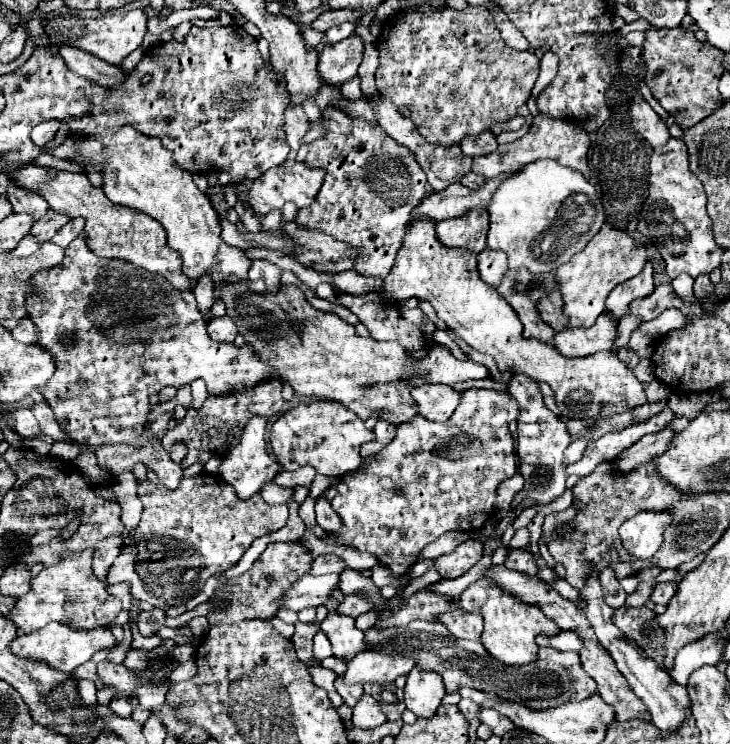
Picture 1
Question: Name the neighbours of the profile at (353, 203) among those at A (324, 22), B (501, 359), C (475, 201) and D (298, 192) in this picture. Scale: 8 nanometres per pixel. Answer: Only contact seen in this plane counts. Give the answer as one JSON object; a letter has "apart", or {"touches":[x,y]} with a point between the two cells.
{"A":"apart","B":{"touches":[396,255]},"C":{"touches":[417,205]},"D":{"touches":[321,184]}}

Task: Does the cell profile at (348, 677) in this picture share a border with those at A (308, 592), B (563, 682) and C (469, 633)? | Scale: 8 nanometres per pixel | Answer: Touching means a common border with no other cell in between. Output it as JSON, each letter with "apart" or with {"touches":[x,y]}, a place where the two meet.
{"A":"apart","B":{"touches":[394,656]},"C":"apart"}

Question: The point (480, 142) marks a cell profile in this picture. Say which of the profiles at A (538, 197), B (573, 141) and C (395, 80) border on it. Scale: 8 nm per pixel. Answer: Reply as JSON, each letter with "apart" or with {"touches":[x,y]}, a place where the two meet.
{"A":"apart","B":{"touches":[487,153]},"C":{"touches":[472,135]}}

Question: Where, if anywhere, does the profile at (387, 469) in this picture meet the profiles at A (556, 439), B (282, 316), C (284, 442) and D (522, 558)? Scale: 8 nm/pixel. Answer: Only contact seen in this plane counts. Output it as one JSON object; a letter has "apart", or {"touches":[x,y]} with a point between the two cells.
{"A":{"touches":[514,400]},"B":{"touches":[408,419]},"C":{"touches":[349,472]},"D":"apart"}

